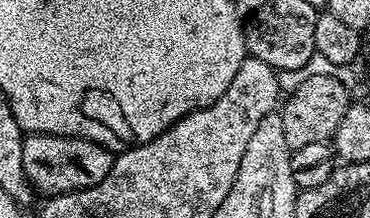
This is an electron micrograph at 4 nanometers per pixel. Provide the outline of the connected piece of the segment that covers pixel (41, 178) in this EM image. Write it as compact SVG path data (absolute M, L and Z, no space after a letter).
M31 133L23 140L25 180L38 194L74 193L87 187L95 187L95 183L103 183L103 179L107 179L114 156L114 150L105 149L99 143L82 137Z

